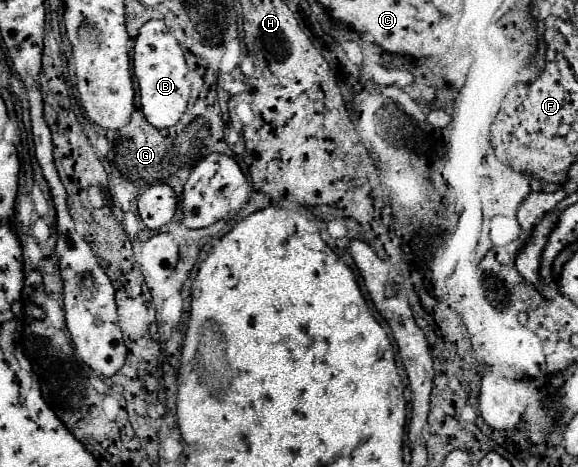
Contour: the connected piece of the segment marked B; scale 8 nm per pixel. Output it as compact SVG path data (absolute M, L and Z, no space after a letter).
M151 19L145 23L145 27L139 29L139 35L133 47L133 73L139 85L141 111L145 115L145 121L157 129L173 127L181 119L181 115L187 111L191 87L189 87L183 49L175 41L167 25L163 25L163 21Z

